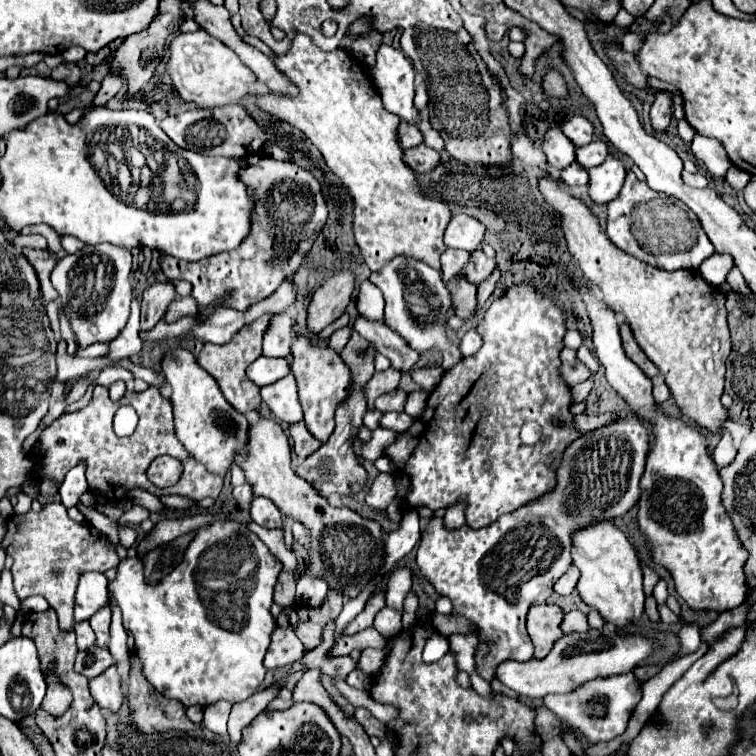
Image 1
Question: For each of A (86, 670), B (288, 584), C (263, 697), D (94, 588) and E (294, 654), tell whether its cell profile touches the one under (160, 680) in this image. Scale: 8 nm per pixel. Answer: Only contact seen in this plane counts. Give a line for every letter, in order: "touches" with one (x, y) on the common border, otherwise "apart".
A: apart
B: touches (275, 585)
C: touches (246, 699)
D: touches (107, 588)
E: touches (267, 649)

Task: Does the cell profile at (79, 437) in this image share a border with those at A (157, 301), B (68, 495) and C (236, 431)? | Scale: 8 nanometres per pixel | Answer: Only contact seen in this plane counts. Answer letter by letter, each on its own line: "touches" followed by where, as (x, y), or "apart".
A: apart
B: touches (68, 471)
C: touches (185, 447)

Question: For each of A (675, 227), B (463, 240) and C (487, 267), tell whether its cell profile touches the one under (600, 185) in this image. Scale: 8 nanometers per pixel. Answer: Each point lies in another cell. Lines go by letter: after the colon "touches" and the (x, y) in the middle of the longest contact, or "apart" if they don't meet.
A: touches (621, 189)
B: apart
C: apart

